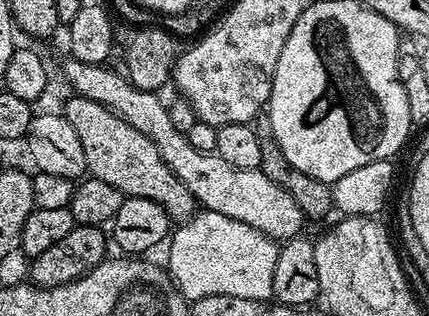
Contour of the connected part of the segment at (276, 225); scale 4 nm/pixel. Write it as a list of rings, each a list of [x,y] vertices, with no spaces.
[[[69,57],[68,63],[62,69],[65,81],[81,98],[89,98],[98,104],[108,106],[118,116],[126,119],[131,126],[138,128],[142,136],[150,136],[166,164],[186,184],[188,191],[196,197],[197,203],[205,210],[213,210],[222,216],[230,216],[230,220],[242,220],[242,224],[250,224],[250,228],[258,228],[273,240],[287,240],[295,238],[306,225],[304,214],[294,204],[294,196],[286,192],[270,176],[261,170],[247,170],[246,168],[230,168],[226,160],[217,154],[203,154],[190,144],[187,134],[180,134],[174,124],[170,124],[168,106],[160,103],[161,95],[150,91],[137,90],[123,73],[115,74],[107,70],[107,65],[86,64],[77,58]]]

